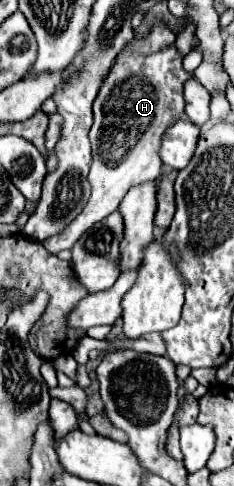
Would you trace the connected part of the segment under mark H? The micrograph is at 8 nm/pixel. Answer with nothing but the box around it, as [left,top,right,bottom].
[44,45,192,255]

